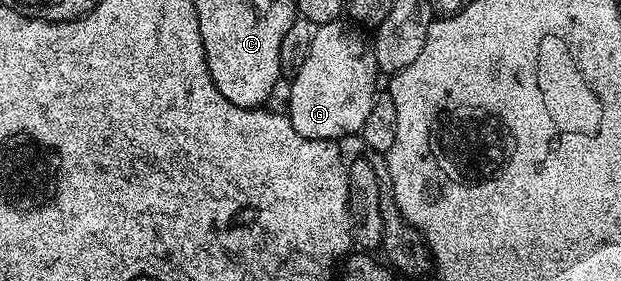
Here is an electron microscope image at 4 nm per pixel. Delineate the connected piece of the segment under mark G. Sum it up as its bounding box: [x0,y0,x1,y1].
[286,19,380,141]

